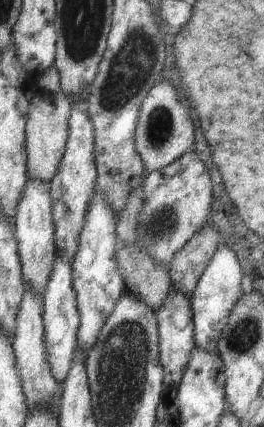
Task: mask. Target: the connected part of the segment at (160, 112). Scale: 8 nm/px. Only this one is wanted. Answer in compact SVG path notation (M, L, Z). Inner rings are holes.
M165 81L157 84L143 102L135 136L145 170L150 174L156 173L165 169L171 162L177 161L192 146L192 136L194 130L192 122L188 120L188 110L178 102L174 88Z

